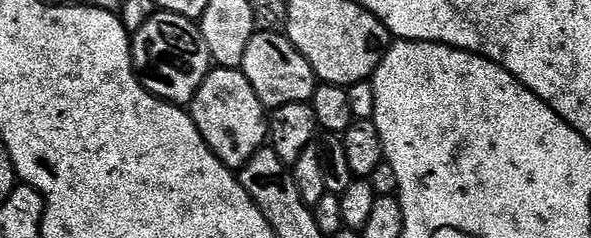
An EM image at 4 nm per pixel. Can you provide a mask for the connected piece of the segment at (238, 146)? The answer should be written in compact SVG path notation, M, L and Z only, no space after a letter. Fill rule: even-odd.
M215 67L201 81L197 93L189 104L191 120L197 125L205 145L220 159L226 167L242 169L248 161L264 147L269 139L269 111L264 107L261 97L253 93L253 85L243 76L242 70L234 67Z

